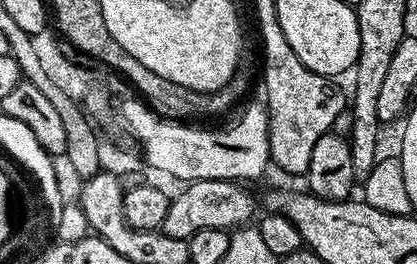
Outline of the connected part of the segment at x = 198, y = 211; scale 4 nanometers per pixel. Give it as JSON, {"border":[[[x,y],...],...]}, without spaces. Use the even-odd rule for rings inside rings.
{"border":[[[195,180],[187,183],[179,196],[175,195],[168,206],[160,231],[172,238],[189,240],[196,230],[224,228],[237,230],[255,219],[254,200],[241,183],[233,180]],[[254,216],[254,217],[253,217]],[[252,219],[252,220],[250,220]]]}

